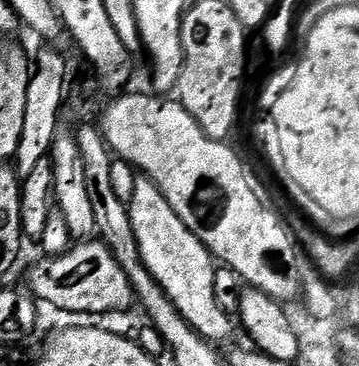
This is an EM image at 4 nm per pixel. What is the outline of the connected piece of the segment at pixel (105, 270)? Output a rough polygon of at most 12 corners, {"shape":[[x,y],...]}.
{"shape":[[79,240],[27,274],[30,293],[67,314],[136,305],[102,240]]}

